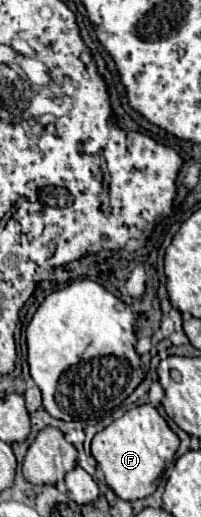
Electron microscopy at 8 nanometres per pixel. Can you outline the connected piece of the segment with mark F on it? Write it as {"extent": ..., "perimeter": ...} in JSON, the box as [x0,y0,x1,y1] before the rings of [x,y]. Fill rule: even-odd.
{"extent":[91,405,179,501],"perimeter":[[[139,405],[127,411],[121,419],[99,431],[91,441],[91,453],[103,471],[105,483],[123,501],[149,497],[157,489],[157,479],[165,471],[165,461],[175,457],[179,437],[169,429],[167,421],[153,405]]]}

